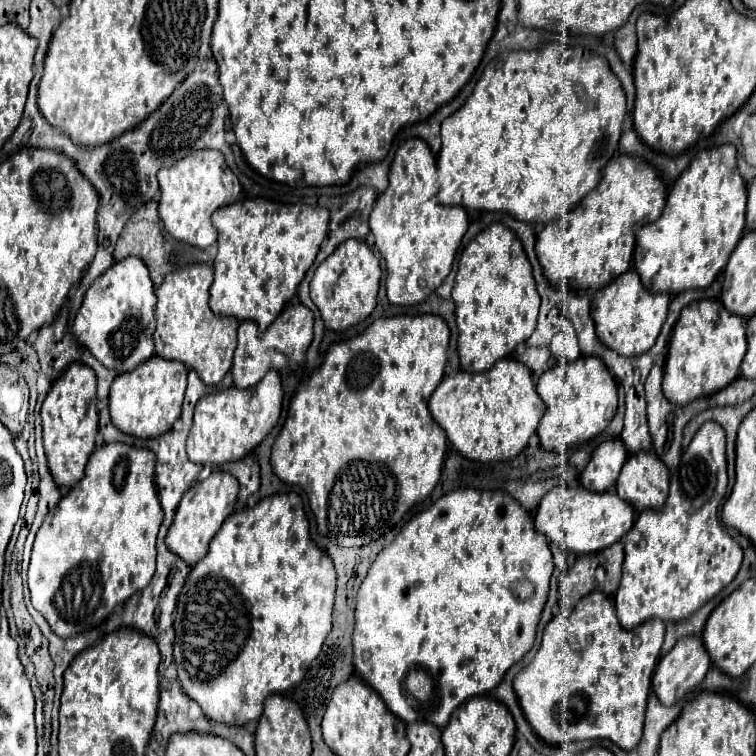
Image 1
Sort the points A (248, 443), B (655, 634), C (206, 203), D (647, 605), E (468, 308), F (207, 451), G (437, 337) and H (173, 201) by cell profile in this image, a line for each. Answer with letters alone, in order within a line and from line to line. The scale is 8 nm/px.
A F
B
C H
D
E
G

